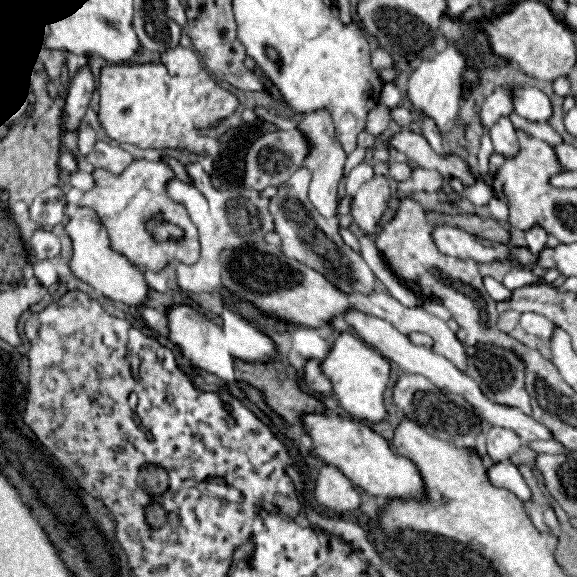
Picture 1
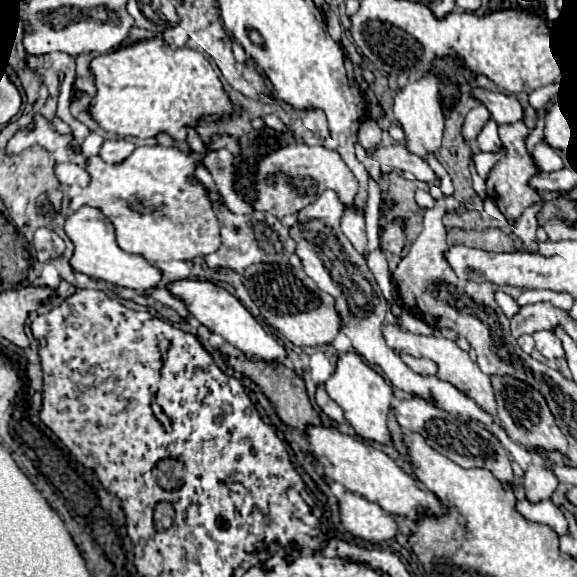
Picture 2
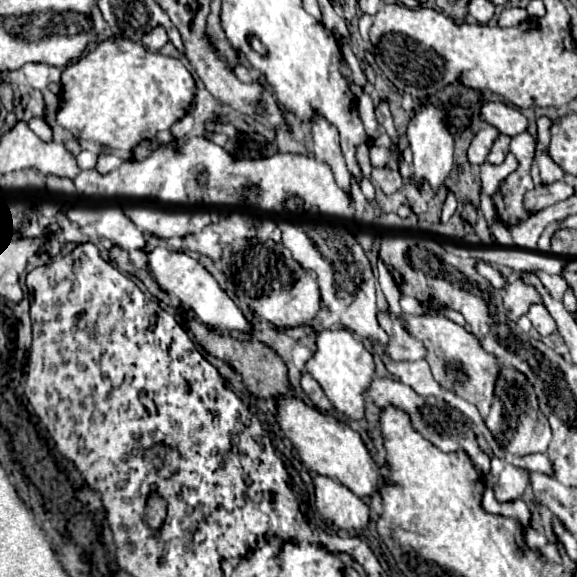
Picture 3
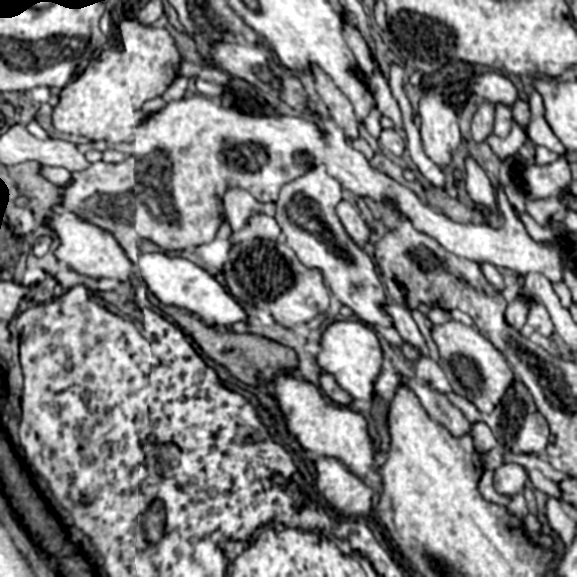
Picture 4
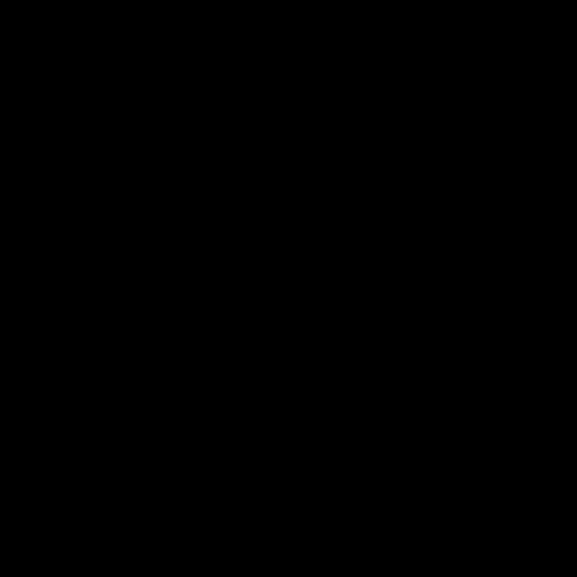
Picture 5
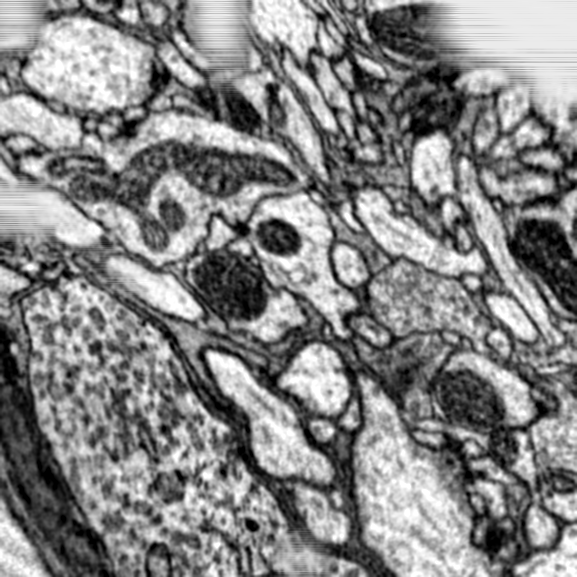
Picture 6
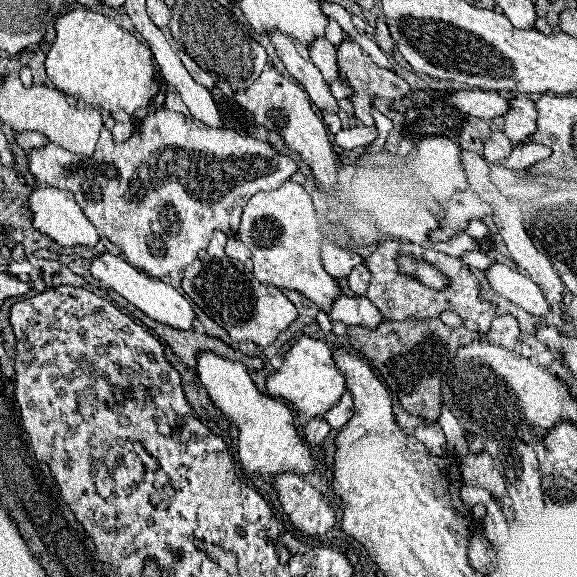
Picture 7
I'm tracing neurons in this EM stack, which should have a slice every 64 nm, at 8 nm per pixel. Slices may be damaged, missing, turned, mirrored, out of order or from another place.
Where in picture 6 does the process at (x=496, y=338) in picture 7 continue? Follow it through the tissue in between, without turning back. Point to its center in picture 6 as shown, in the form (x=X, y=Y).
(x=498, y=339)

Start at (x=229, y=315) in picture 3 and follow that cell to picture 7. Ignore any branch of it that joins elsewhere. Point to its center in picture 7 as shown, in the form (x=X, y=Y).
(x=160, y=301)

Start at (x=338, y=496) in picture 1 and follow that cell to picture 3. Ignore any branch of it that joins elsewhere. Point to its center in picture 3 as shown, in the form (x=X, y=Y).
(x=334, y=500)

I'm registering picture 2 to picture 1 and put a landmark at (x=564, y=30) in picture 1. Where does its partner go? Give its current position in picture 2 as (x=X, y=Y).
(x=541, y=43)

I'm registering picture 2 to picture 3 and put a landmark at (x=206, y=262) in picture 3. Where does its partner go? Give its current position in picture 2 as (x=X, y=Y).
(x=220, y=282)

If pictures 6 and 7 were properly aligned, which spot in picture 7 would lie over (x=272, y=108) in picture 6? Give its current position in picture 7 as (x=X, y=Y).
(x=269, y=105)

